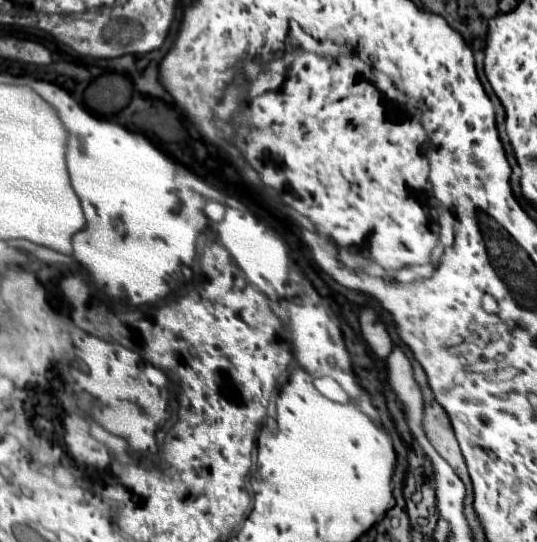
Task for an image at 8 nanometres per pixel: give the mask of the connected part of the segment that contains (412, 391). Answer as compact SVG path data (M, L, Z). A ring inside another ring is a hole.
M394 349L388 359L388 385L400 399L406 411L406 425L408 429L422 429L422 393L414 383L412 365L402 349Z

